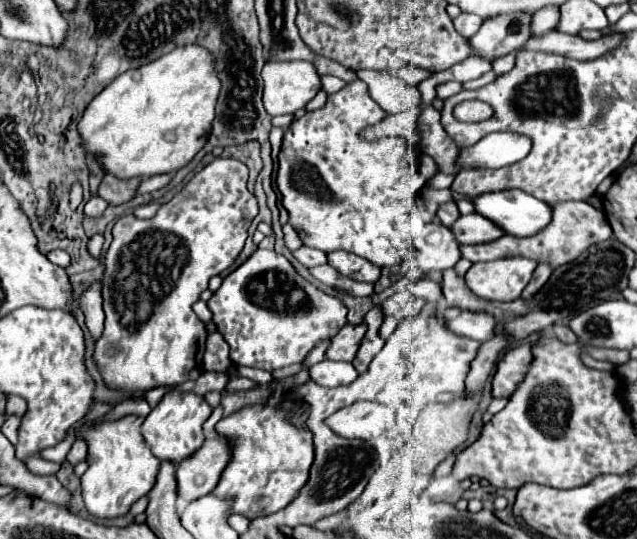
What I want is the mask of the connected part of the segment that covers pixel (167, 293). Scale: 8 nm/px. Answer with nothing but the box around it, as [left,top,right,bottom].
[94,160,258,398]

